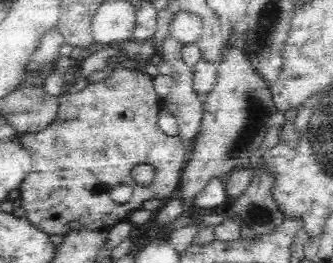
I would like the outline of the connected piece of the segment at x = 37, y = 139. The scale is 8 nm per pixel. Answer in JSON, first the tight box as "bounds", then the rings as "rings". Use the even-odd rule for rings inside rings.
{"bounds":[18,62,190,236],"rings":[[[117,62],[115,68],[112,69],[112,72],[107,78],[93,81],[80,92],[71,92],[71,94],[68,94],[63,91],[57,98],[55,98],[55,101],[57,103],[57,108],[53,120],[47,124],[46,127],[40,128],[38,131],[24,133],[22,138],[18,141],[18,143],[21,144],[22,147],[32,156],[31,172],[29,172],[29,176],[23,180],[19,192],[21,197],[20,206],[25,210],[25,218],[31,223],[31,226],[33,226],[35,230],[43,232],[43,234],[47,236],[65,235],[70,232],[69,225],[67,224],[69,224],[71,220],[79,220],[82,228],[85,229],[110,228],[113,224],[121,222],[125,217],[129,217],[134,210],[141,208],[146,200],[163,200],[163,198],[172,198],[173,192],[176,192],[179,188],[182,170],[190,155],[187,152],[183,141],[178,136],[168,136],[159,127],[159,111],[161,110],[162,98],[155,89],[153,76],[150,76],[145,71],[139,72],[139,70],[129,70],[129,67],[125,66],[123,62]],[[141,163],[147,163],[154,166],[155,174],[152,182],[148,186],[140,185],[134,181],[130,175],[130,170],[135,165]],[[118,184],[127,184],[127,186],[131,186],[131,190],[133,190],[129,201],[126,203],[116,203],[109,197],[111,189],[115,188]]]}

